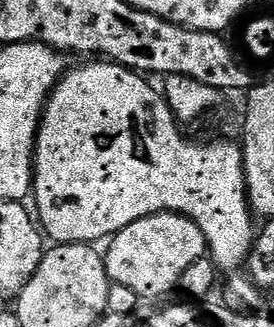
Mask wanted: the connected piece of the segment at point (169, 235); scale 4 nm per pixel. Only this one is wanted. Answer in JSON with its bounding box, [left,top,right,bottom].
[103,212,207,300]

